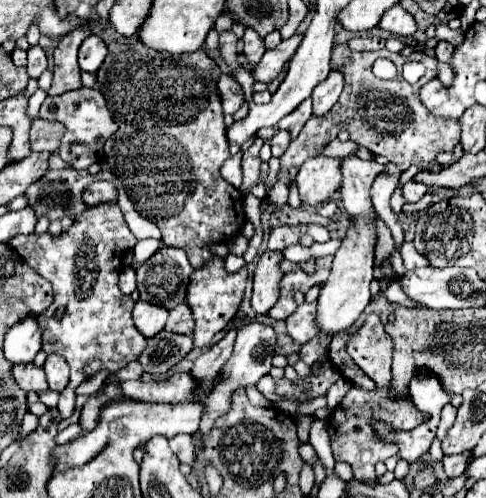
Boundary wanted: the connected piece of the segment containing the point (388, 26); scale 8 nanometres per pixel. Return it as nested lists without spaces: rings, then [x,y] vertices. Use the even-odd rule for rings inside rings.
[[[399,5],[391,7],[391,11],[385,11],[385,15],[381,17],[377,27],[395,37],[411,37],[417,31],[417,23],[415,23],[413,15],[403,11]]]

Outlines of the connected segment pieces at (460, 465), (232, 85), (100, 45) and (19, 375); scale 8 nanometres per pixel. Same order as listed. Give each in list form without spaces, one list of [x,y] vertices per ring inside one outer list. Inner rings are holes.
[[[451,455],[451,457],[443,457],[443,467],[449,479],[459,477],[465,467],[467,467],[467,455]]]
[[[229,75],[219,77],[219,95],[223,101],[223,111],[227,115],[235,115],[237,107],[241,107],[245,101],[243,87],[237,81],[233,81]]]
[[[89,35],[79,47],[79,67],[83,71],[97,71],[107,55],[107,47],[99,35]]]
[[[33,363],[31,365],[13,365],[13,379],[17,381],[17,385],[23,389],[23,391],[47,391],[47,381],[45,381],[45,375],[43,375],[43,369],[41,367],[35,367]]]

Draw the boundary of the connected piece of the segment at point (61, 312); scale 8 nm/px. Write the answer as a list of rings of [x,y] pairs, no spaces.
[[[113,203],[87,209],[87,215],[83,215],[83,219],[75,219],[75,223],[59,237],[51,237],[49,233],[31,233],[15,235],[9,241],[9,247],[13,247],[31,269],[47,277],[53,285],[53,303],[43,311],[43,315],[39,315],[39,331],[43,351],[63,355],[71,367],[71,381],[60,393],[57,404],[57,411],[63,419],[69,419],[75,413],[75,390],[85,379],[93,377],[99,369],[118,372],[135,361],[145,347],[147,339],[139,335],[131,323],[135,301],[117,287],[117,279],[123,269],[121,255],[135,247],[135,243],[137,239],[129,231],[121,209]]]

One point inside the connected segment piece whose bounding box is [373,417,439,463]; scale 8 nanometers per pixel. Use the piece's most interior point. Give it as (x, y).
(413, 444)

